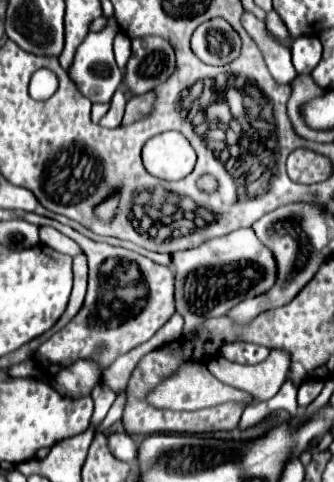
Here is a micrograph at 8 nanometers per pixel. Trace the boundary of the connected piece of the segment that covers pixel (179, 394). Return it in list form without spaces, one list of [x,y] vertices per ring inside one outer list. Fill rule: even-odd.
[[[187,362],[176,370],[176,374],[170,374],[164,378],[158,386],[154,386],[148,396],[148,404],[154,408],[168,408],[168,410],[202,410],[218,406],[222,402],[240,402],[242,406],[250,406],[254,398],[248,392],[242,392],[238,388],[232,388],[228,384],[222,384],[208,371],[205,364],[200,362]]]

